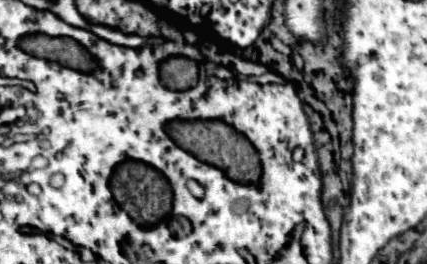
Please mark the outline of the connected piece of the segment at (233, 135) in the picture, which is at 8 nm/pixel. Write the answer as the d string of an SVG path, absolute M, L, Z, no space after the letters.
M173 121L169 123L167 131L179 147L195 155L199 161L221 169L231 181L241 185L259 185L261 179L259 155L255 147L249 143L249 139L237 133L231 125L223 121Z

